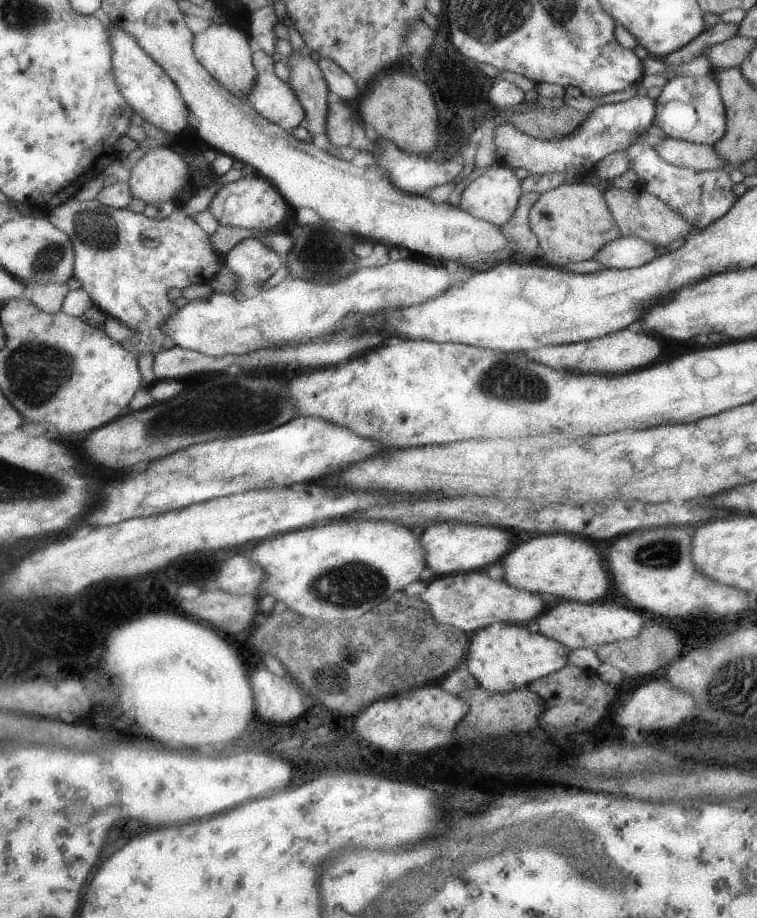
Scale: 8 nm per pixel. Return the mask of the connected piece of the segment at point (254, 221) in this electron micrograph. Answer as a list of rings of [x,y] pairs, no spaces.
[[[256,174],[253,178],[241,178],[221,186],[211,198],[206,210],[218,225],[264,231],[285,220],[287,204],[268,181]]]

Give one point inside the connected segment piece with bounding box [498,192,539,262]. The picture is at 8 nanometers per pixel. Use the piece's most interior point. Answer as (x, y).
(516, 231)

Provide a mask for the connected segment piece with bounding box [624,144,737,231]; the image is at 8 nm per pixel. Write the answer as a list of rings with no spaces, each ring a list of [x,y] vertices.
[[[645,144],[630,145],[624,154],[628,159],[629,169],[641,180],[644,191],[678,213],[692,230],[701,230],[716,222],[736,202],[737,197],[731,194],[733,183],[729,180],[729,174],[723,170],[693,171],[668,164],[656,154],[653,147]]]

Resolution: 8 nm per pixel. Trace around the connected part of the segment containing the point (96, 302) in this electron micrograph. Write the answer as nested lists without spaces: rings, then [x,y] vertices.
[[[69,198],[49,209],[46,215],[49,222],[69,238],[74,253],[72,277],[79,285],[82,284],[92,305],[132,331],[130,337],[119,342],[131,357],[137,358],[146,353],[155,355],[174,346],[170,337],[165,337],[159,331],[160,325],[176,310],[174,304],[167,299],[165,292],[168,288],[181,291],[191,284],[207,284],[225,266],[223,256],[214,252],[211,247],[208,235],[179,205],[165,219],[154,220],[143,214],[134,214],[127,208],[113,209],[98,204],[95,200],[79,202],[75,198]]]

